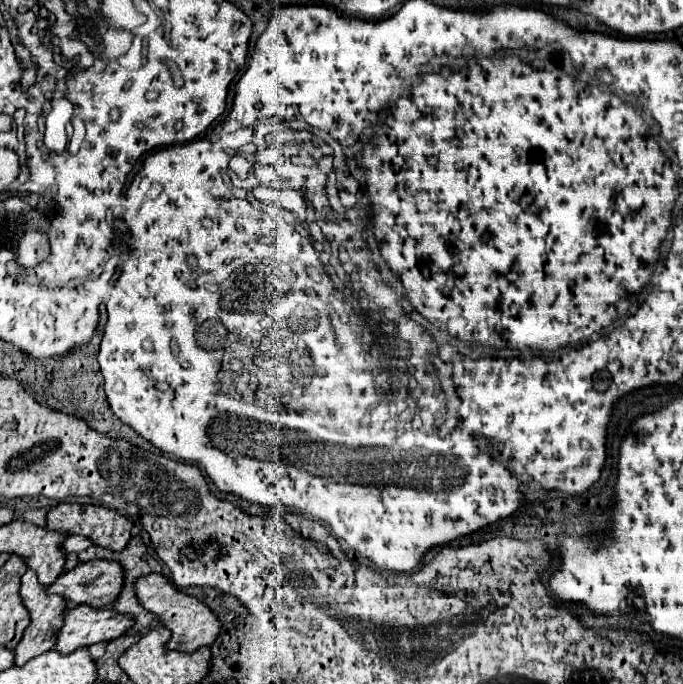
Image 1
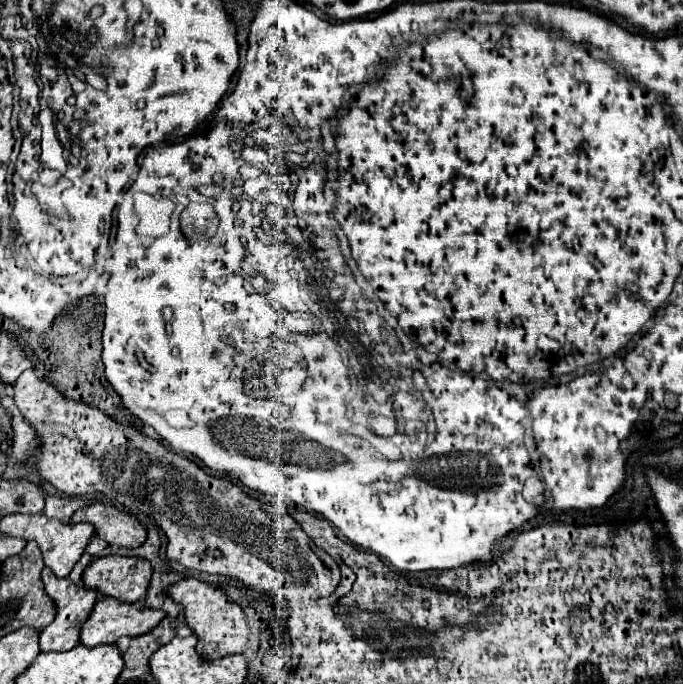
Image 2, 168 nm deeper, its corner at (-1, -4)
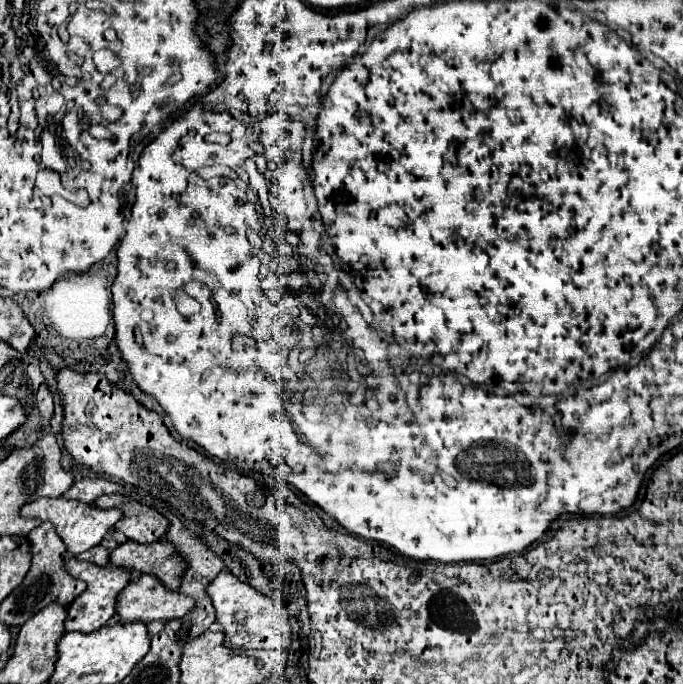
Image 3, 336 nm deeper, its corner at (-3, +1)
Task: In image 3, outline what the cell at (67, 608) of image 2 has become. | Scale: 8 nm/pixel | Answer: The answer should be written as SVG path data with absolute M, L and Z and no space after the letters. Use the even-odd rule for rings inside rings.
M70 556L66 560L66 570L74 576L74 578L82 578L86 580L88 588L68 606L68 618L66 618L66 632L94 632L98 628L102 628L104 624L108 624L108 620L116 614L116 598L118 592L122 592L122 588L130 582L130 570L128 568L118 568L118 566L98 566L80 558Z

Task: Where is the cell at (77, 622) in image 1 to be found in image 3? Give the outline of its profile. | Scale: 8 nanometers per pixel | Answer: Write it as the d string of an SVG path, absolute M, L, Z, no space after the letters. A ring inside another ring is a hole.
M138 574L118 596L116 614L120 622L174 620L194 610L194 598L168 590L156 576Z

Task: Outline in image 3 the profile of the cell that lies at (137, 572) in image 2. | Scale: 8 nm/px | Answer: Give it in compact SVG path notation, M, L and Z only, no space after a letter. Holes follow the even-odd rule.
M128 540L110 554L110 560L114 566L130 568L134 574L156 574L168 590L178 590L178 584L182 582L182 572L186 572L186 562L166 540L158 540L152 544Z

